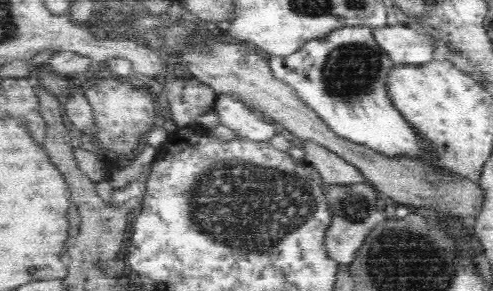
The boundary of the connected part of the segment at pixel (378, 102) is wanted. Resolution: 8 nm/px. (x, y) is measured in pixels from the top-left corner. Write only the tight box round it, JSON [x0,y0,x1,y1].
[268,27,432,160]

